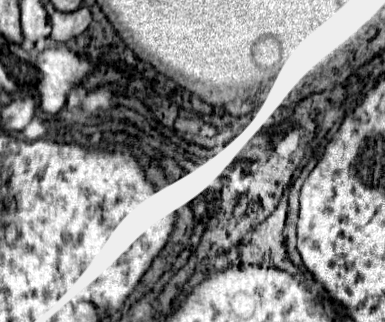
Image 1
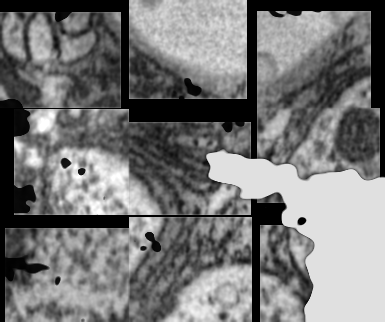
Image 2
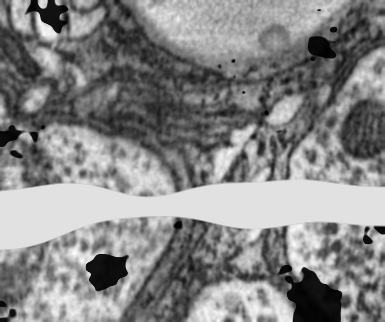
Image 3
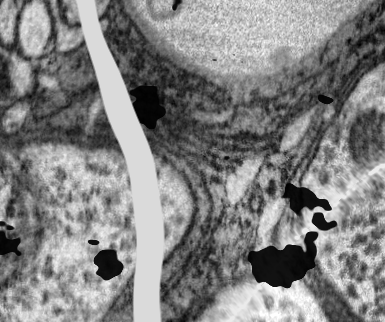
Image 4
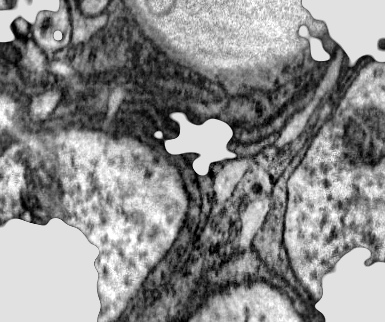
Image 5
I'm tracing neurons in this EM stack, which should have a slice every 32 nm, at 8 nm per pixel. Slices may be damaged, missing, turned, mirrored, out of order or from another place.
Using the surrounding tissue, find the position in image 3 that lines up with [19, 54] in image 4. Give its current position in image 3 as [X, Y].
[35, 39]

